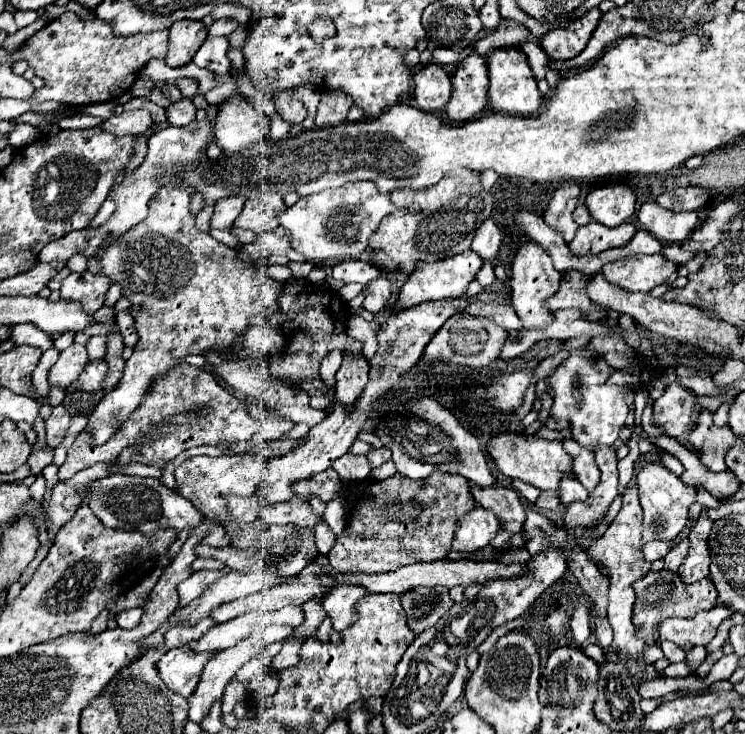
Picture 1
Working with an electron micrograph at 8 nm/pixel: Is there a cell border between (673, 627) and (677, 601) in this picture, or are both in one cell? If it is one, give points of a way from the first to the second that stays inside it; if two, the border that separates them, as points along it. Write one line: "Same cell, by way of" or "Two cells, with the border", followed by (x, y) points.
Two cells, with the border (655, 641), (654, 631), (665, 618), (679, 617), (691, 619), (700, 611), (709, 611), (718, 605)

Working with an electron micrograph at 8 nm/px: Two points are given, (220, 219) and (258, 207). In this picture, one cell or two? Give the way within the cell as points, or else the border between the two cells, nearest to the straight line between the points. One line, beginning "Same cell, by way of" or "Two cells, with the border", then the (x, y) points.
Two cells, with the border (234, 225), (237, 216), (239, 216), (239, 214), (241, 213), (241, 210), (243, 209), (243, 206), (245, 205), (245, 202), (248, 199)

